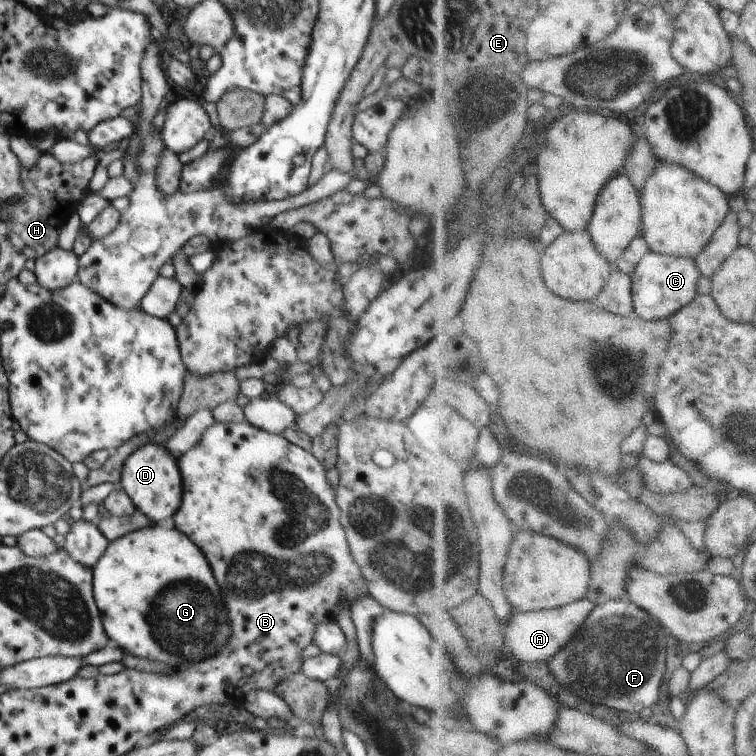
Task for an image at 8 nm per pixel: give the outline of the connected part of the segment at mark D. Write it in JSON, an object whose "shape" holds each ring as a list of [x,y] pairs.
{"shape":[[[146,442],[124,461],[119,485],[132,499],[136,510],[145,514],[154,524],[174,516],[179,509],[183,484],[177,460],[164,445]]]}

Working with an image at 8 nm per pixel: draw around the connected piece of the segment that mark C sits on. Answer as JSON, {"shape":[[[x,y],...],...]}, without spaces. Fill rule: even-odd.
{"shape":[[[650,251],[633,274],[635,314],[649,321],[670,319],[685,306],[692,304],[699,295],[698,283],[703,277],[697,259],[677,257],[671,254]]]}

